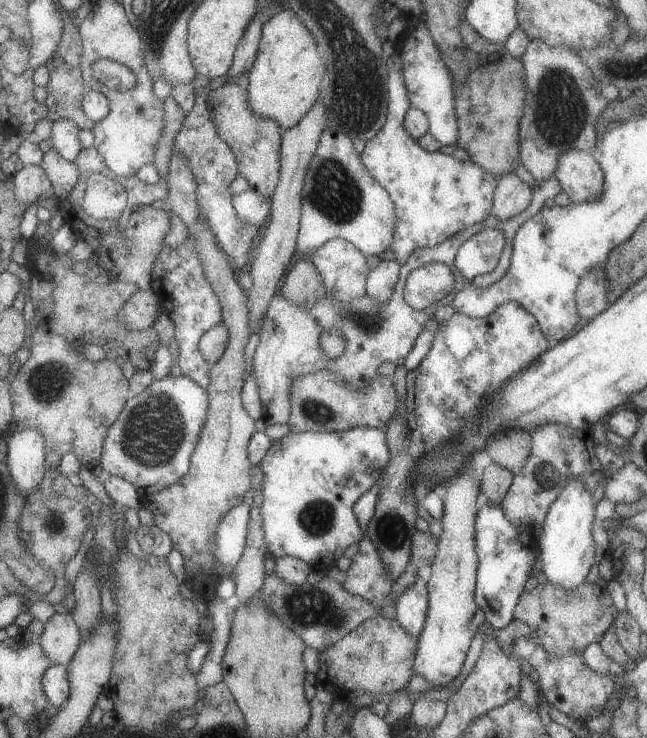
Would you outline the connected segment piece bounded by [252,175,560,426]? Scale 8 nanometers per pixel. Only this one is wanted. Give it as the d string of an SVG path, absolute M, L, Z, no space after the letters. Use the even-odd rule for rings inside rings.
M552 175L550 178L535 181L535 185L530 190L532 196L529 205L521 213L515 214L506 220L500 220L491 212L482 222L465 227L436 246L414 249L407 261L398 269L397 283L389 292L390 295L388 295L388 300L385 303L374 303L371 294L365 294L339 303L334 303L325 295L312 306L302 306L282 298L281 294L273 296L265 312L264 320L259 327L260 334L252 359L252 376L261 402L260 418L265 422L265 425L283 425L289 421L290 387L294 379L300 375L315 373L324 369L343 378L355 389L365 390L368 388L371 378L376 376L377 367L382 363L390 362L397 367L403 365L404 359L413 348L421 328L438 307L438 304L433 303L425 309L413 309L405 303L402 294L403 288L407 276L413 270L433 262L447 266L451 275L455 275L453 278L454 286L441 299L441 303L451 305L455 292L464 288L465 284L464 279L458 276L454 269L456 251L471 236L479 233L482 229L491 228L501 230L504 233L505 245L501 257L492 272L474 277L470 284L476 288L487 287L503 278L510 266L512 241L515 232L523 222L542 210L545 200L553 199L560 192L560 185L555 176ZM333 328L339 330L344 341L343 353L335 359L325 356L318 344L320 333Z

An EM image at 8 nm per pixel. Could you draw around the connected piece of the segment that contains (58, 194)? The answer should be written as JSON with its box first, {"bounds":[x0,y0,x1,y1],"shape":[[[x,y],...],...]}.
{"bounds":[38,148,77,201],"shape":[[[52,148],[42,154],[41,163],[38,166],[45,172],[55,199],[57,201],[65,200],[77,183],[77,166],[63,160]]]}

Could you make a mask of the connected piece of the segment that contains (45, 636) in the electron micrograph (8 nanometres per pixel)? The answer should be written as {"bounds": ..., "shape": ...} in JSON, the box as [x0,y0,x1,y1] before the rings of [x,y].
{"bounds":[38,613,81,667],"shape":[[[54,613],[43,623],[43,633],[38,637],[38,642],[50,665],[67,667],[81,639],[69,613]]]}

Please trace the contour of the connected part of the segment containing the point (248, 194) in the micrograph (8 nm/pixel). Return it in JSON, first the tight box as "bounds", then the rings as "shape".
{"bounds":[230,189,270,229],"shape":[[[249,189],[233,195],[230,204],[233,206],[239,221],[244,221],[255,229],[259,229],[264,221],[264,211],[269,210],[270,197],[263,199]]]}

